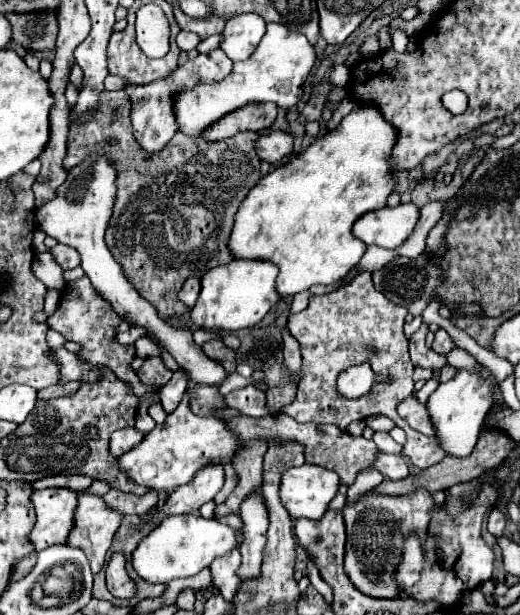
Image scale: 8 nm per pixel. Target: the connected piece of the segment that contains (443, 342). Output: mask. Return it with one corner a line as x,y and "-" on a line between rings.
439,329
435,333
435,341
433,341
433,349
437,353
449,353
451,349
455,349
455,341
449,337
449,333
445,329

